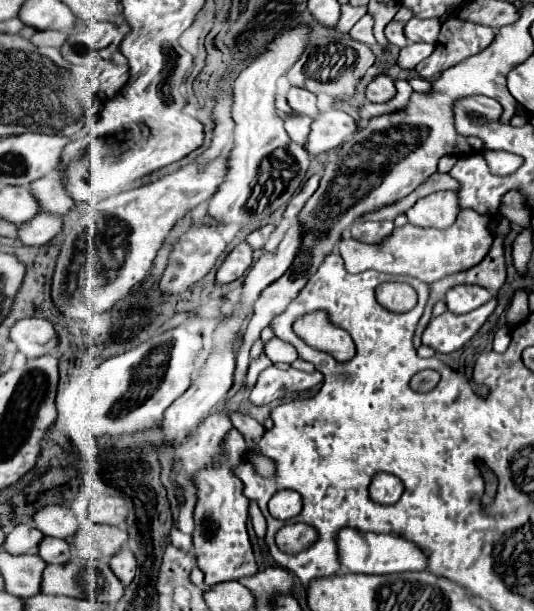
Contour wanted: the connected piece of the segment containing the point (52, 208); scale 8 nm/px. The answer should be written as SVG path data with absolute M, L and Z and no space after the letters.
M51 174L41 180L35 180L31 184L31 190L35 192L35 196L41 204L41 210L45 210L45 212L63 216L75 206L75 200L65 190L65 182L59 174Z

